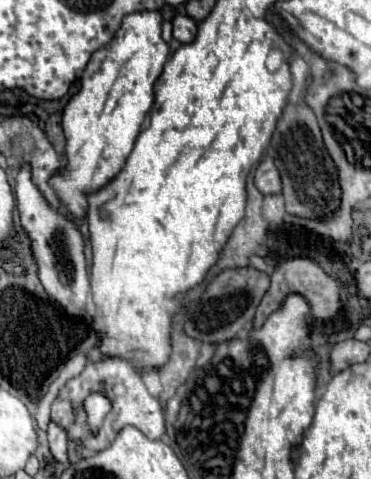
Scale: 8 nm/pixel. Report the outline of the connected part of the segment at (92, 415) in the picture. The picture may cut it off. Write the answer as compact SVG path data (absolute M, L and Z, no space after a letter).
M88 394L88 398L84 400L84 412L94 432L102 426L102 420L110 412L110 408L112 406L104 394Z

